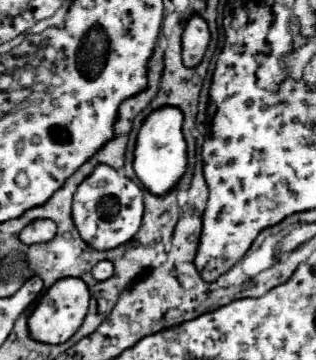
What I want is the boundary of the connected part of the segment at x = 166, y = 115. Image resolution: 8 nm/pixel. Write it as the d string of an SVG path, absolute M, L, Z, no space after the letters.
M161 106L153 110L139 128L133 150L133 170L141 180L141 184L151 194L167 194L167 190L171 190L185 172L187 150L185 150L181 124L183 124L181 110L175 110L175 106Z

